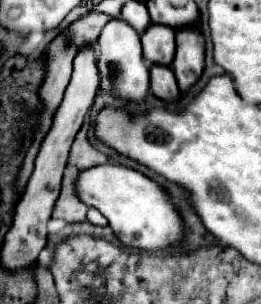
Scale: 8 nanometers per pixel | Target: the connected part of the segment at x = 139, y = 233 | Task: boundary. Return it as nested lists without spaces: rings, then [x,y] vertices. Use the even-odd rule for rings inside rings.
[[[117,164],[87,168],[77,176],[75,192],[81,202],[97,208],[109,220],[109,226],[125,246],[159,250],[183,238],[183,220],[177,216],[177,210],[173,208],[169,196],[161,190],[159,184],[137,170]]]

